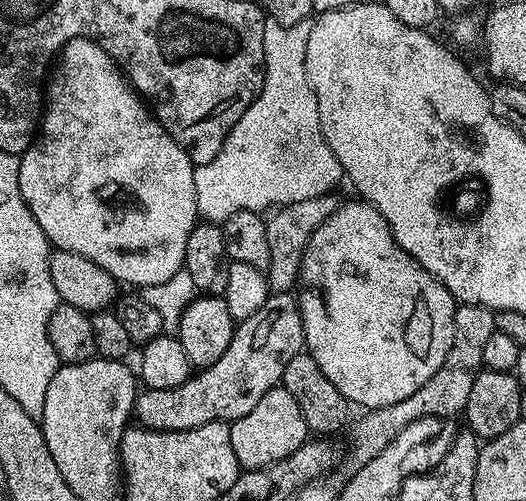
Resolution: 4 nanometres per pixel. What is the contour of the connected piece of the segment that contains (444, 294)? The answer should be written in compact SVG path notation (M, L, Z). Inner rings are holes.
M355 199L349 204L341 203L339 208L334 210L314 230L308 245L305 246L299 272L299 279L303 282L305 280L309 284L309 288L308 292L299 293L298 299L302 314L302 326L304 327L305 349L312 355L314 362L318 362L322 374L326 374L326 378L330 378L330 382L334 382L334 386L338 386L338 390L344 395L349 405L361 404L361 409L367 410L382 406L394 406L394 402L402 402L402 398L410 398L410 394L414 394L414 390L426 386L426 382L430 382L430 378L434 378L438 366L442 366L442 362L446 358L446 354L450 354L450 346L454 342L454 314L458 302L417 260L410 258L406 254L406 250L402 250L398 246L398 242L393 238L392 232L388 228L388 223L384 221L382 214L378 214L376 207L363 199Z

